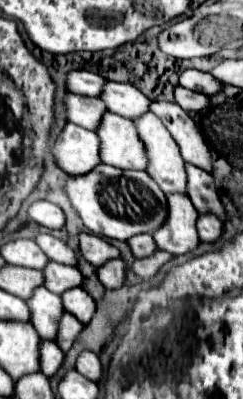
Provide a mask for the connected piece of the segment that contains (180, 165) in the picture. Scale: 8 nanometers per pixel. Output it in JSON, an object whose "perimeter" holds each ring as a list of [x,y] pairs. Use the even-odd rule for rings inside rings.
{"perimeter":[[[146,113],[134,123],[140,133],[140,139],[146,143],[148,175],[160,185],[164,193],[186,195],[186,163],[170,131],[154,113]]]}

